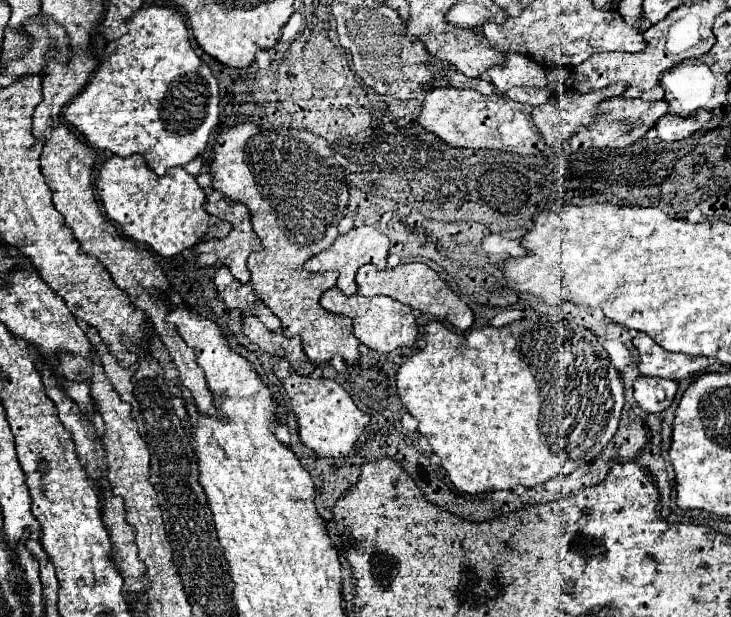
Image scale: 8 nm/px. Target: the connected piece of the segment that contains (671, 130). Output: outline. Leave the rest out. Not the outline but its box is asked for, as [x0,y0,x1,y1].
[655,110,711,142]

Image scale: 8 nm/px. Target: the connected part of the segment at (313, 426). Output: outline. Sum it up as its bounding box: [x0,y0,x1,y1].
[273,358,369,458]

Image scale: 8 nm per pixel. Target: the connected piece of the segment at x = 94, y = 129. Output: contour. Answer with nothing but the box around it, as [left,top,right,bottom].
[63,6,219,176]

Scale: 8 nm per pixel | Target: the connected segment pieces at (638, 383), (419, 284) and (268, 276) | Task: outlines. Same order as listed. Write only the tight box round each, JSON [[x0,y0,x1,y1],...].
[[633,376,677,412],[357,264,473,330],[211,122,359,362]]

